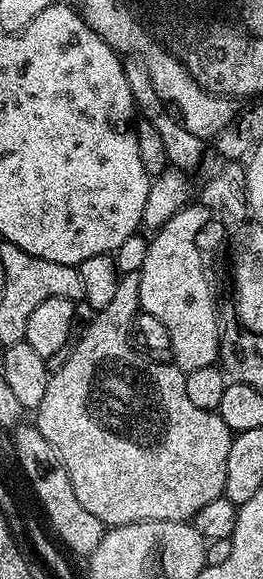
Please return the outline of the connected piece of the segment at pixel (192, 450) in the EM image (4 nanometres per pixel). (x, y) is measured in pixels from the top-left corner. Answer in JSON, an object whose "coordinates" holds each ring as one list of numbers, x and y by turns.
{"coordinates":[[122,274,119,289,115,289,115,298,112,299,111,305,107,305,92,316,94,319,90,321,89,328,82,333,81,340,78,343,76,340,72,344,71,350,64,356,64,359,66,358,65,364,58,371,56,368,50,374,47,393,43,393,43,401,35,409,35,415,37,415,35,426,39,429,39,433,43,433,43,437,47,437,47,441,51,441,51,445,55,445,55,449,67,469,67,477,71,477,71,489,75,489,75,497,79,497,83,509,87,509,87,513,91,513,91,517,99,517,99,521,105,524,106,528,122,527,128,523,146,523,147,521,163,521,164,523,189,521,199,513,199,509,203,509,203,505,208,505,210,501,222,498,225,494,227,453,231,449,234,432,229,430,228,425,221,420,221,416,216,411,199,409,199,405,193,404,187,398,186,372,182,371,176,363,172,361,161,363,165,361,158,361,153,357,146,358,133,346,130,331,132,321,140,311,139,274]]}

